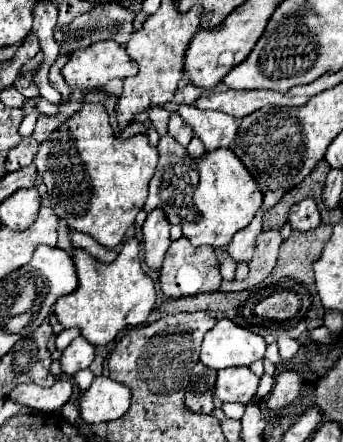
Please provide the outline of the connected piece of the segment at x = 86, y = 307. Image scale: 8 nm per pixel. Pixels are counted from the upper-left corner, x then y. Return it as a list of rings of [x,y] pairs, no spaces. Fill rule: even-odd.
[[[136,237],[128,239],[112,263],[102,263],[86,249],[72,251],[78,287],[72,293],[60,297],[54,305],[54,313],[64,329],[78,327],[82,337],[98,347],[110,343],[122,329],[146,323],[156,301],[156,289],[154,281],[142,269],[140,247],[142,245]]]

